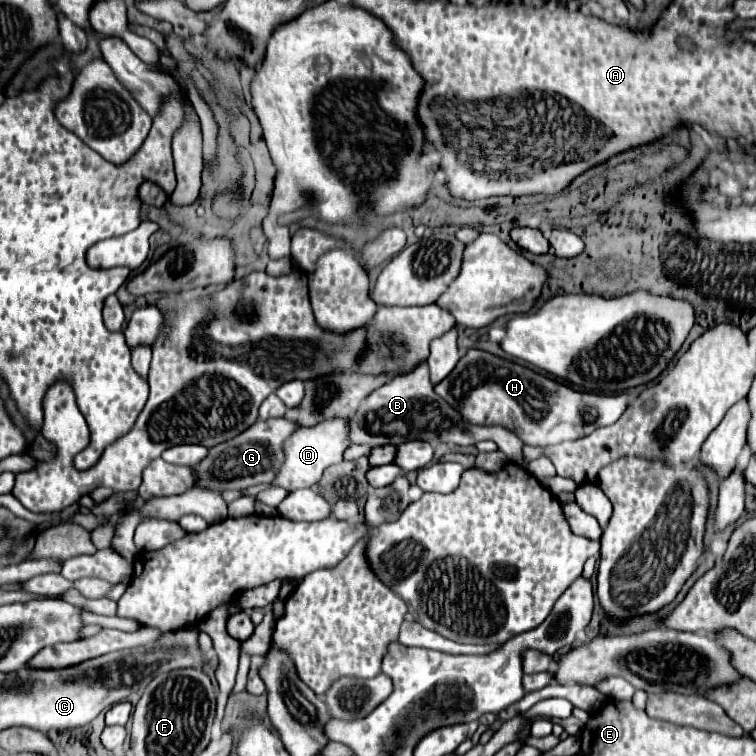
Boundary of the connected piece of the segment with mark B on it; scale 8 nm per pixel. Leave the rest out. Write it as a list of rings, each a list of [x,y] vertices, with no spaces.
[[[419,365],[405,377],[395,377],[389,383],[375,389],[369,397],[363,399],[355,415],[349,417],[349,441],[353,445],[395,445],[397,431],[401,433],[399,437],[407,441],[421,439],[429,443],[443,441],[453,445],[475,445],[483,439],[491,439],[509,457],[509,461],[519,461],[519,453],[523,447],[523,443],[503,427],[477,427],[461,421],[461,415],[455,409],[451,409],[439,395],[435,395],[429,383],[427,365]]]

